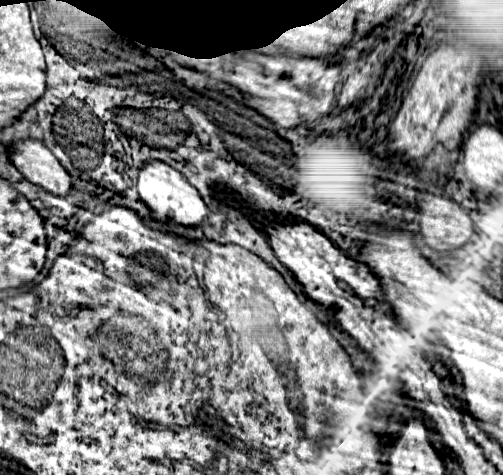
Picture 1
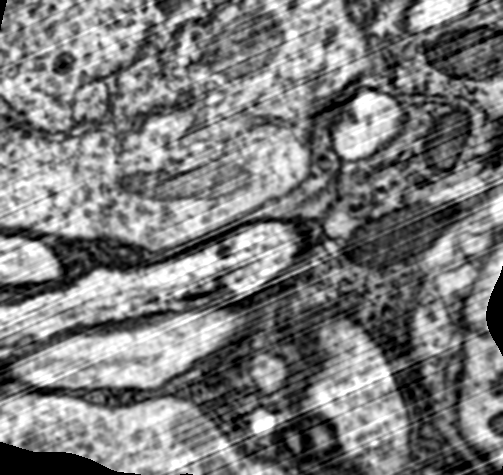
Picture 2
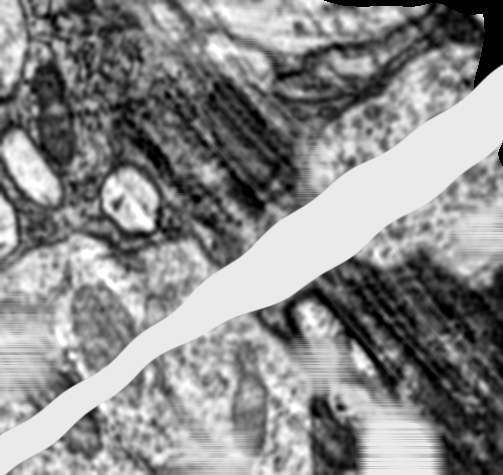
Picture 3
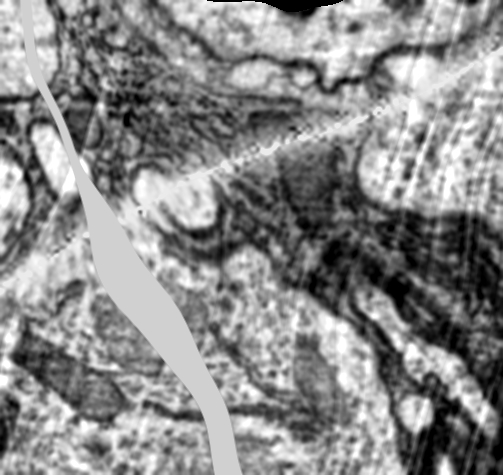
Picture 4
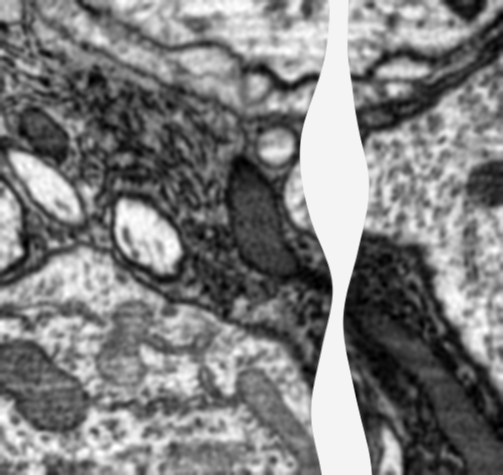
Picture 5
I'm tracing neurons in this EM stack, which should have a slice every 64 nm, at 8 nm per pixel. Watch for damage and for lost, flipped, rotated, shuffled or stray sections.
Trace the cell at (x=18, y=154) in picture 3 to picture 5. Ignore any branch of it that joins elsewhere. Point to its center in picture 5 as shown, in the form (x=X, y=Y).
(x=49, y=187)

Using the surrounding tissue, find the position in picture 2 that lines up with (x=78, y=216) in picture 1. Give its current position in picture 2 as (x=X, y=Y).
(x=388, y=23)

